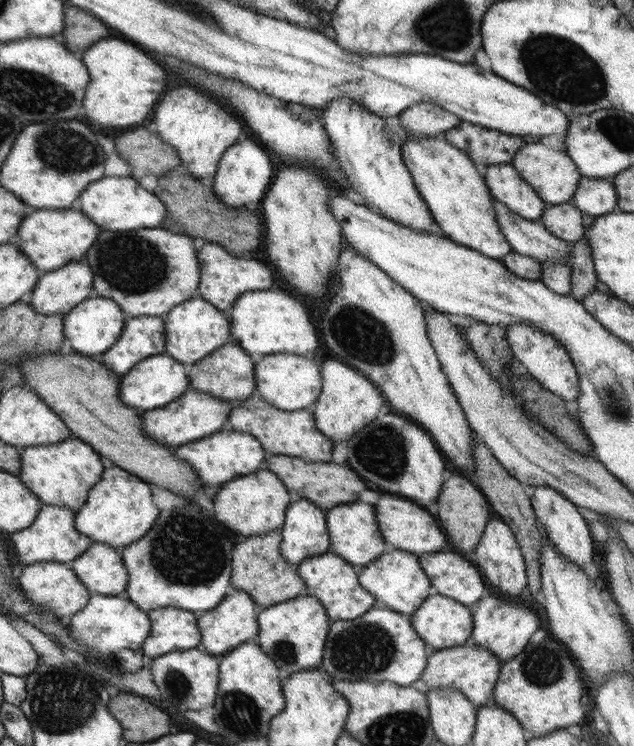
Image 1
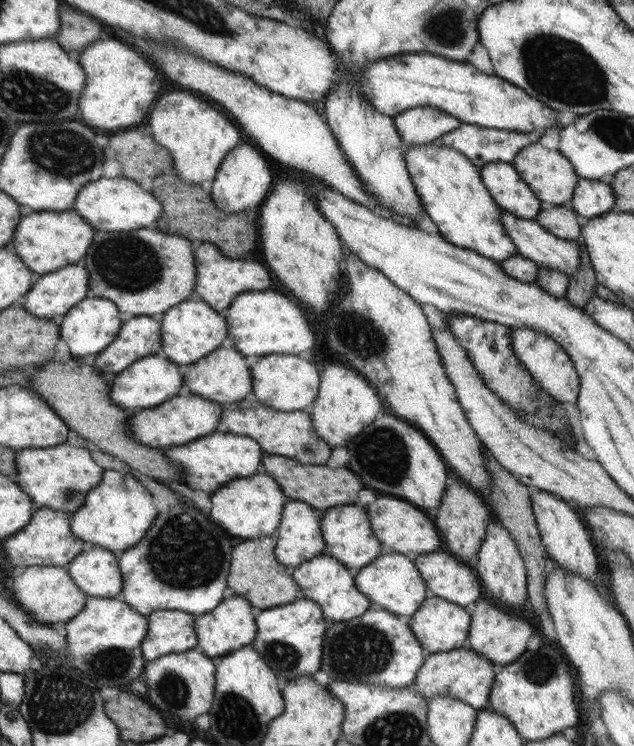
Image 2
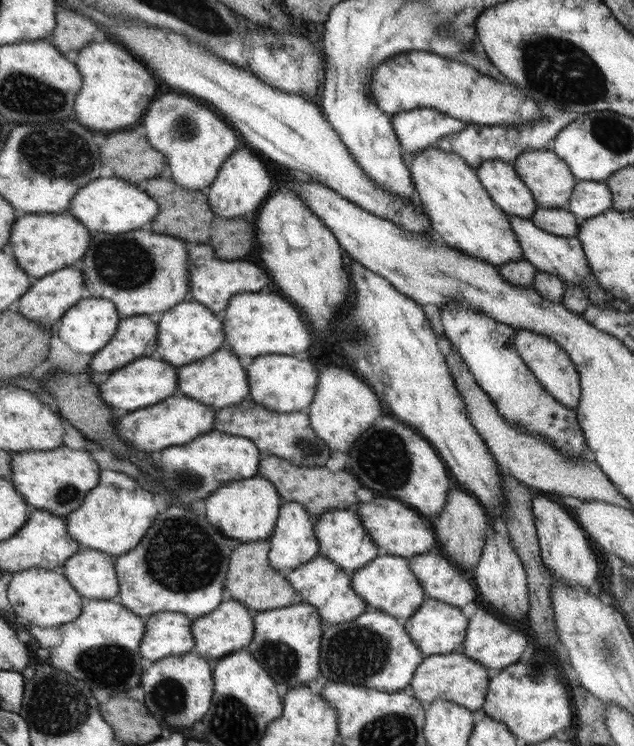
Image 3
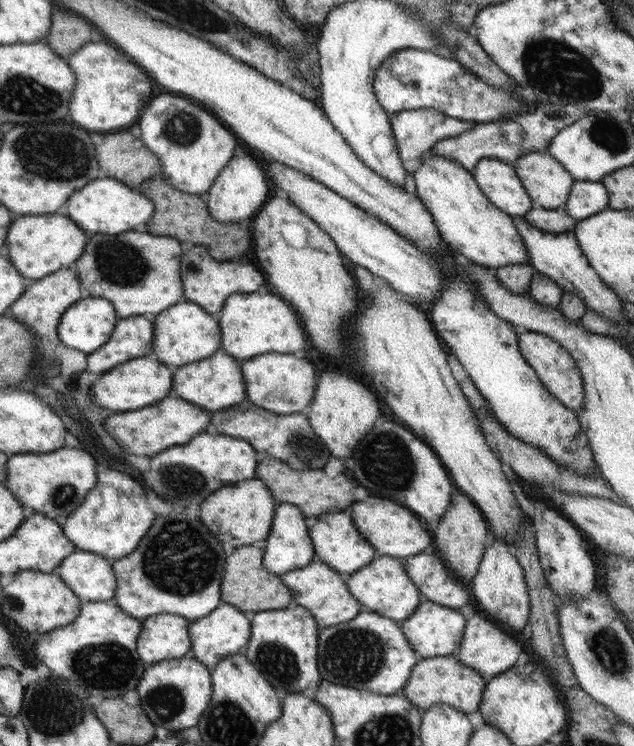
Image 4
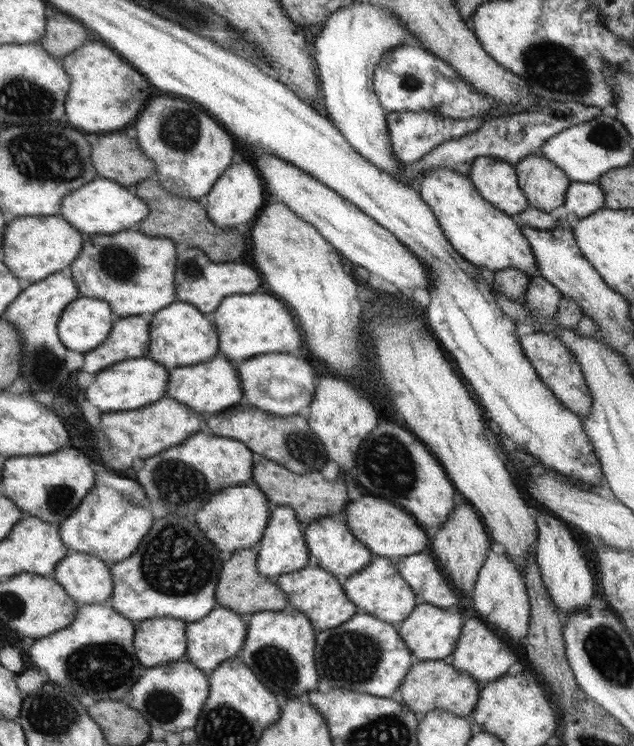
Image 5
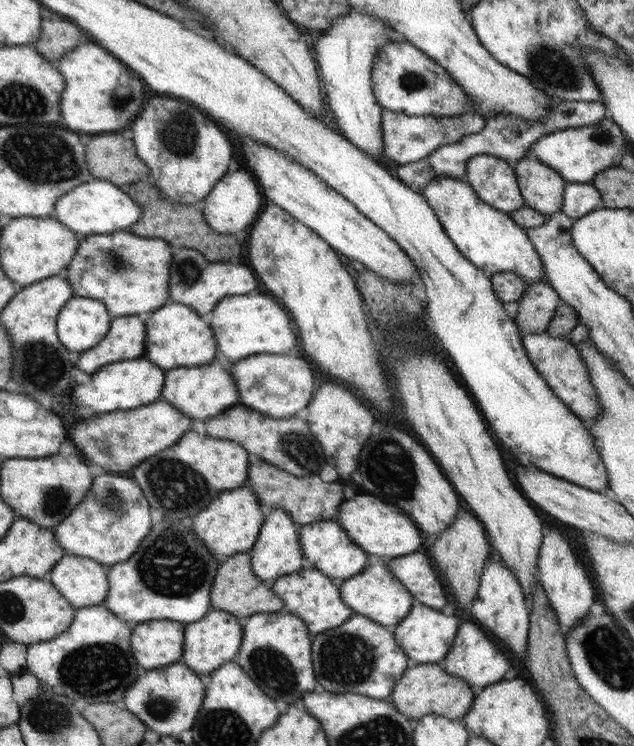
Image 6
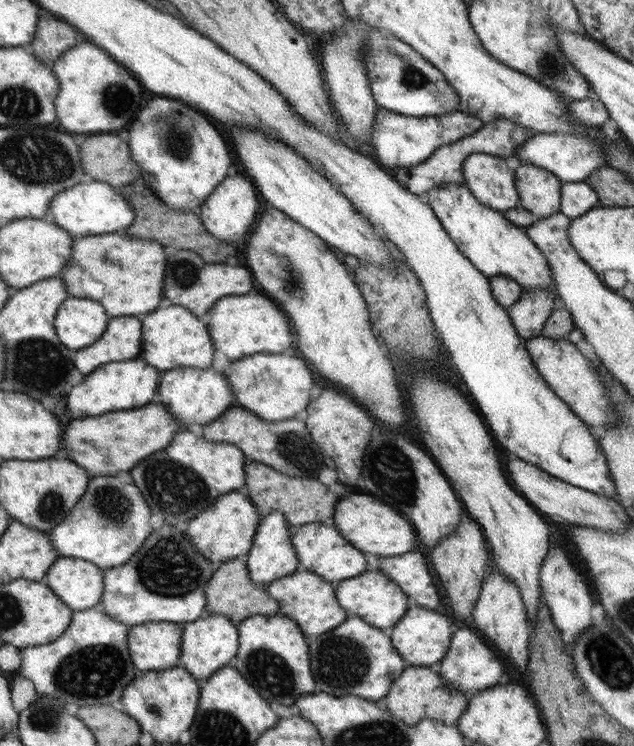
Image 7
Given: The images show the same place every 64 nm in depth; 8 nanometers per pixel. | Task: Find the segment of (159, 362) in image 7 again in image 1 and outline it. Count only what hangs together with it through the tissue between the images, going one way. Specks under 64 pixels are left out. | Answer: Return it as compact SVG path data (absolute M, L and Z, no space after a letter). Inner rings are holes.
M201 296L178 304L164 316L166 330L165 354L186 366L200 362L232 339L231 323L224 312Z

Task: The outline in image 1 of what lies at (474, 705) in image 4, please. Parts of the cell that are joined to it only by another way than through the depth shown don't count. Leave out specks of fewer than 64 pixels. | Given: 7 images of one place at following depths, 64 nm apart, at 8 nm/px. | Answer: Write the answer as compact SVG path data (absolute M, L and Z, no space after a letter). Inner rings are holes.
M469 641L464 646L441 649L430 654L421 679L426 682L428 690L444 687L457 688L480 707L491 703L493 688L501 674L501 666L502 662L498 661L498 657L494 657L490 650Z

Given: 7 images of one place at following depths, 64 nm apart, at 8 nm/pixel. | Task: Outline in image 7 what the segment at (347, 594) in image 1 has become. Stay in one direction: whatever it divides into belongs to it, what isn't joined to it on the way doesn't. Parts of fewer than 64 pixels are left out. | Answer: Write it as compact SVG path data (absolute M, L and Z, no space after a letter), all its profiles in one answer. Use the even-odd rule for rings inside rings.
M301 569L282 579L274 581L265 586L266 591L280 603L280 614L292 617L300 625L301 631L308 639L316 638L319 635L340 627L345 622L348 612L337 599L336 585L324 581L316 573L303 571Z

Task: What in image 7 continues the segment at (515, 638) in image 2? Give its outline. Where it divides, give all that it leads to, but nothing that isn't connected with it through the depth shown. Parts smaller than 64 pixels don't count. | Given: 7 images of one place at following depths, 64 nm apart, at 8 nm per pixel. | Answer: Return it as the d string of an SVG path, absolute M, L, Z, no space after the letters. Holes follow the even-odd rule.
M472 626L457 630L451 641L452 647L449 649L449 653L436 666L436 671L440 672L444 681L448 681L453 685L453 688L469 695L485 691L500 682L506 666L502 666L504 662L492 652L490 646L486 646L486 642L472 630Z

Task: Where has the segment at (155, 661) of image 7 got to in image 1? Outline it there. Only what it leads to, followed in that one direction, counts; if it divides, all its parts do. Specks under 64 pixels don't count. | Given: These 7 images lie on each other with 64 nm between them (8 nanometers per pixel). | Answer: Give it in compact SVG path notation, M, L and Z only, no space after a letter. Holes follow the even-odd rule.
M181 608L149 611L152 630L144 642L144 656L154 659L175 651L190 651L201 645L197 614Z

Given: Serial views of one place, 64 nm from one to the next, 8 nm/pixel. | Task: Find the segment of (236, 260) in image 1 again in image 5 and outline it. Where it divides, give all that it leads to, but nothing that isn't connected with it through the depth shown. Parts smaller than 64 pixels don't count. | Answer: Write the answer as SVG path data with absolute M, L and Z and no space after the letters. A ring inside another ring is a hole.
M180 244L178 245L176 283L177 300L196 305L202 313L208 316L208 312L212 313L219 308L226 297L254 293L254 290L260 286L260 276L252 266L248 266L243 261L212 261L202 249Z

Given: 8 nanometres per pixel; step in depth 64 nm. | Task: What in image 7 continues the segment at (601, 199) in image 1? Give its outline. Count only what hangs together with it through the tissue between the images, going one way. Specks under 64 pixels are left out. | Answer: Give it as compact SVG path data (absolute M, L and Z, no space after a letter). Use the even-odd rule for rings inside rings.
M585 181L562 184L560 211L566 216L575 219L600 206L600 197L592 185Z

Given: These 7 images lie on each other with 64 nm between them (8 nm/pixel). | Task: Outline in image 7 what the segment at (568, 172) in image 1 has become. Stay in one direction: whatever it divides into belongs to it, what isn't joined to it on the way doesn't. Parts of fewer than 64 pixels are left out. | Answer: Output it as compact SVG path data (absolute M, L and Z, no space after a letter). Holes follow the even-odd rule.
M528 163L520 164L520 167L514 172L516 173L517 191L520 193L520 206L532 212L538 219L552 216L560 211L561 188L564 183L558 177Z

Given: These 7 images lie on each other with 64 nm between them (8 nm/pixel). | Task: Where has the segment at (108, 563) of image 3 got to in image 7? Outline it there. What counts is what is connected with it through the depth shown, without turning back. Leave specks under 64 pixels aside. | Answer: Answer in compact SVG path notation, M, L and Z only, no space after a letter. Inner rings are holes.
M62 556L49 569L44 584L73 611L99 607L105 590L105 570L89 560Z

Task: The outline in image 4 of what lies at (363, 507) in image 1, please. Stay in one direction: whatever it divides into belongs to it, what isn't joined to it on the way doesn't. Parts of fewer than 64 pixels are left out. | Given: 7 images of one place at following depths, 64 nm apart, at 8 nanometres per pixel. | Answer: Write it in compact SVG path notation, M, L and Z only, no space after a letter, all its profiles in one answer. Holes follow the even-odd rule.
M349 510L314 518L311 521L310 530L313 544L316 546L317 558L325 561L330 568L342 576L348 577L361 571L361 568L378 557L377 550L366 541L366 538L362 537L361 530L358 530Z

